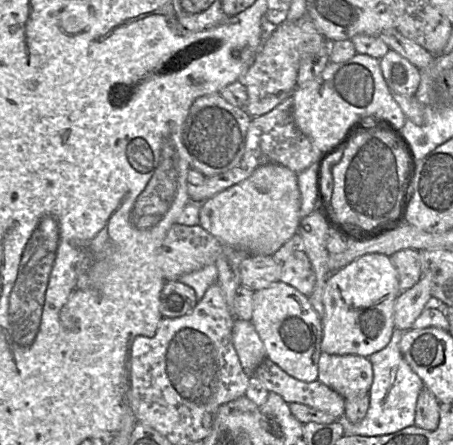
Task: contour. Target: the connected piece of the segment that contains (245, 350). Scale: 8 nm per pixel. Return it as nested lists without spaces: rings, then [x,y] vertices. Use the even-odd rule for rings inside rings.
[[[234,318],[232,342],[241,367],[248,375],[253,375],[258,365],[267,358],[267,354],[252,321]]]

